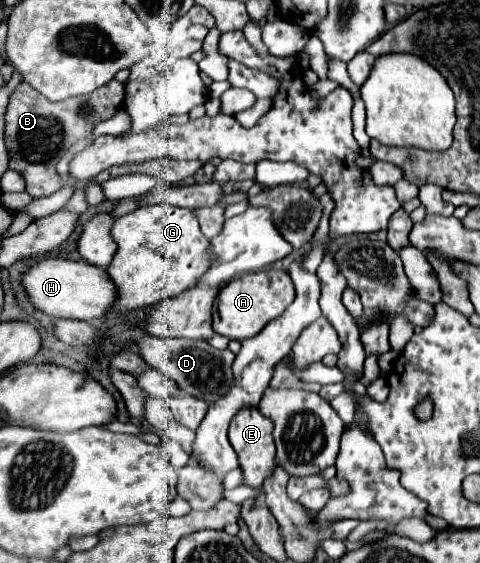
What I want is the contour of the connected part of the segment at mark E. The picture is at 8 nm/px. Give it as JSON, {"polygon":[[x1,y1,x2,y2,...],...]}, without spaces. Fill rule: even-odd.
{"polygon":[[257,406,241,408,229,424,229,442,239,456,239,464,243,468,245,484,253,488,261,488,265,476,275,468,275,444,273,444,273,422,259,412]]}

